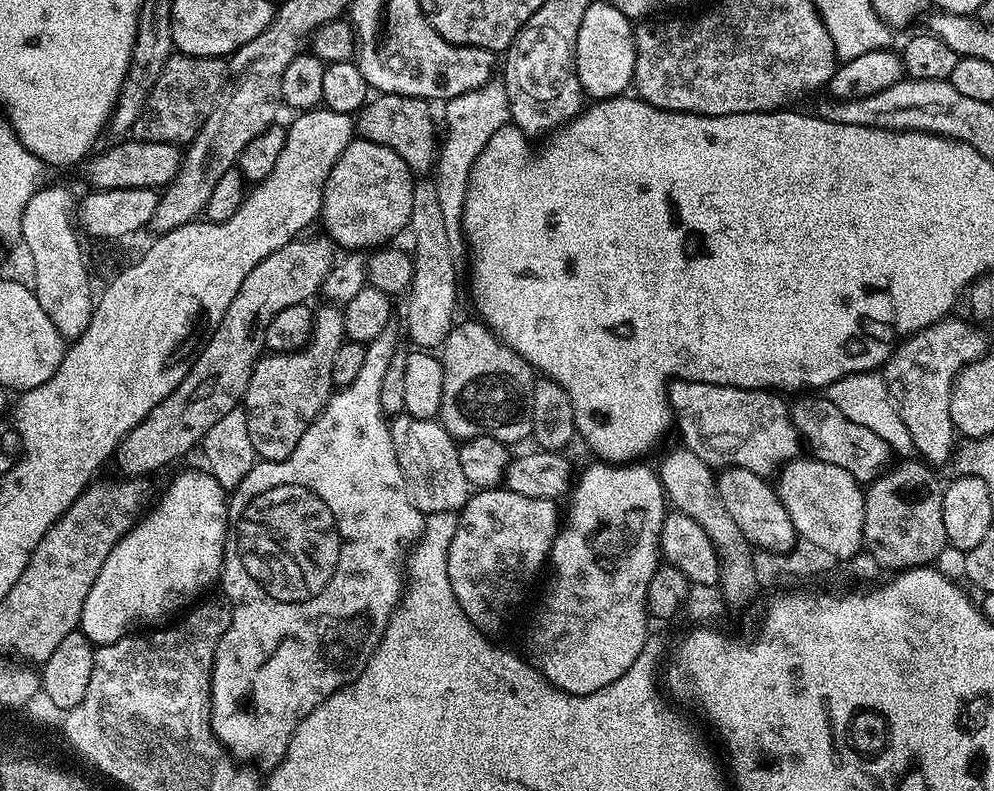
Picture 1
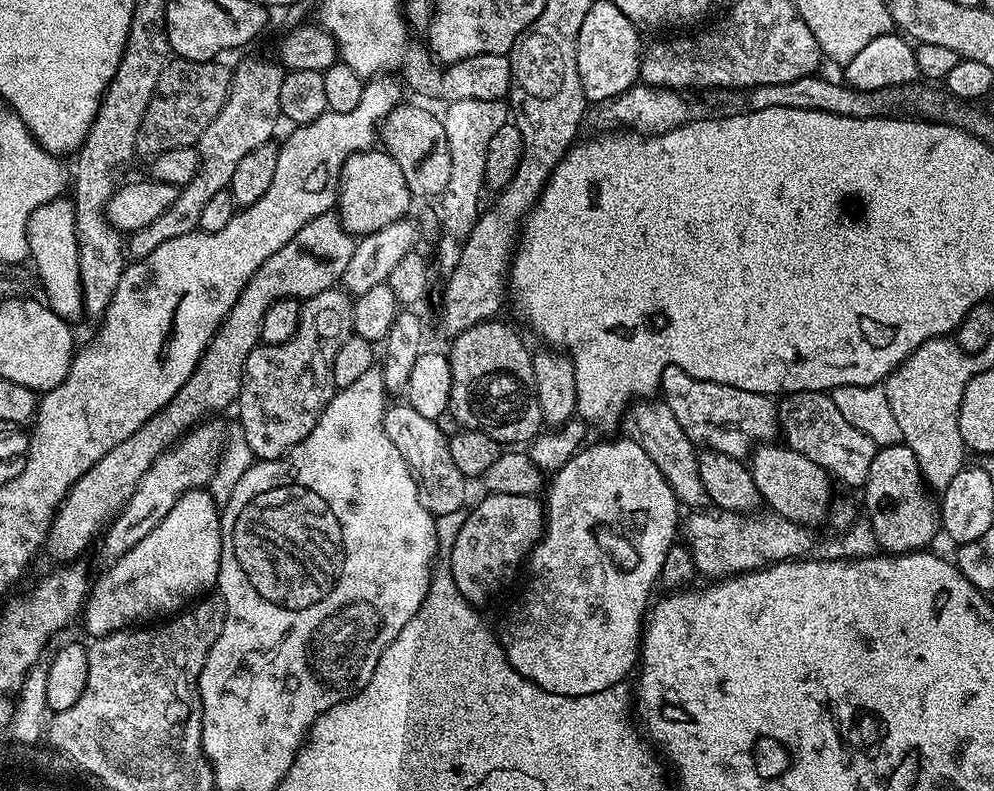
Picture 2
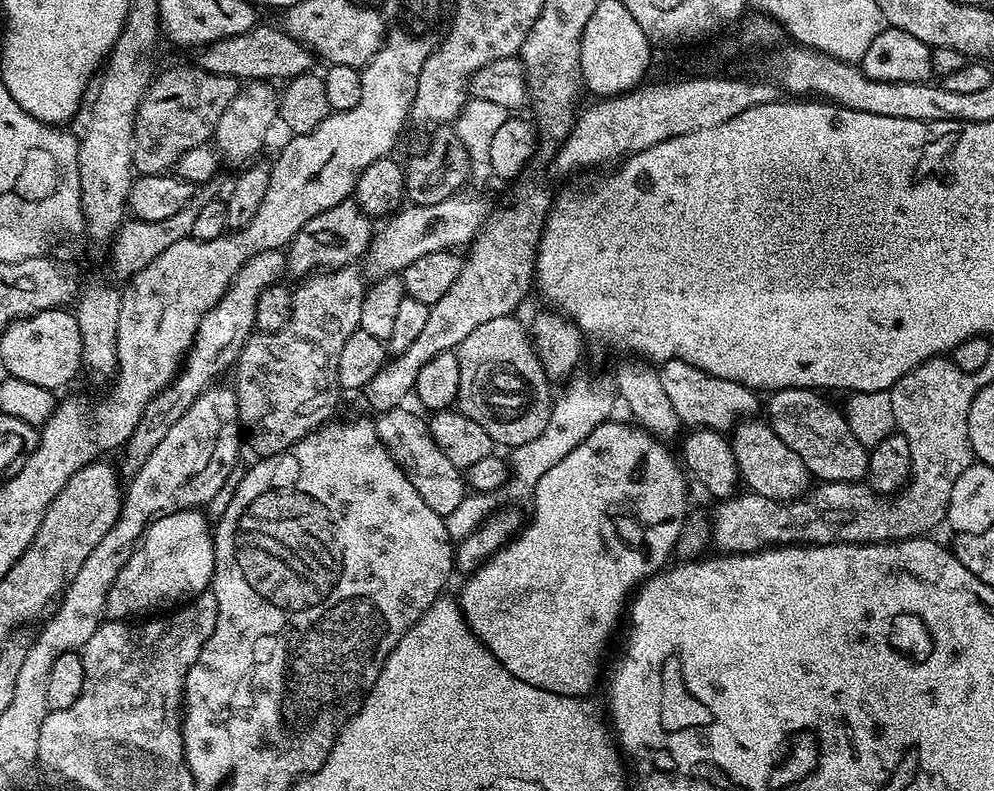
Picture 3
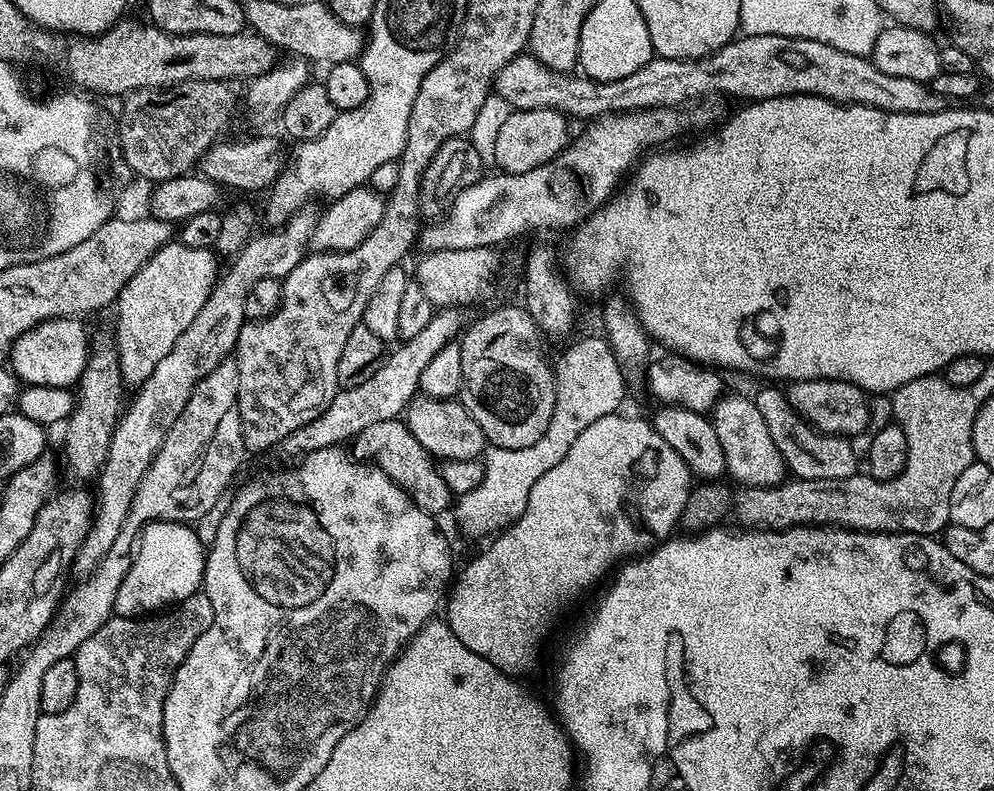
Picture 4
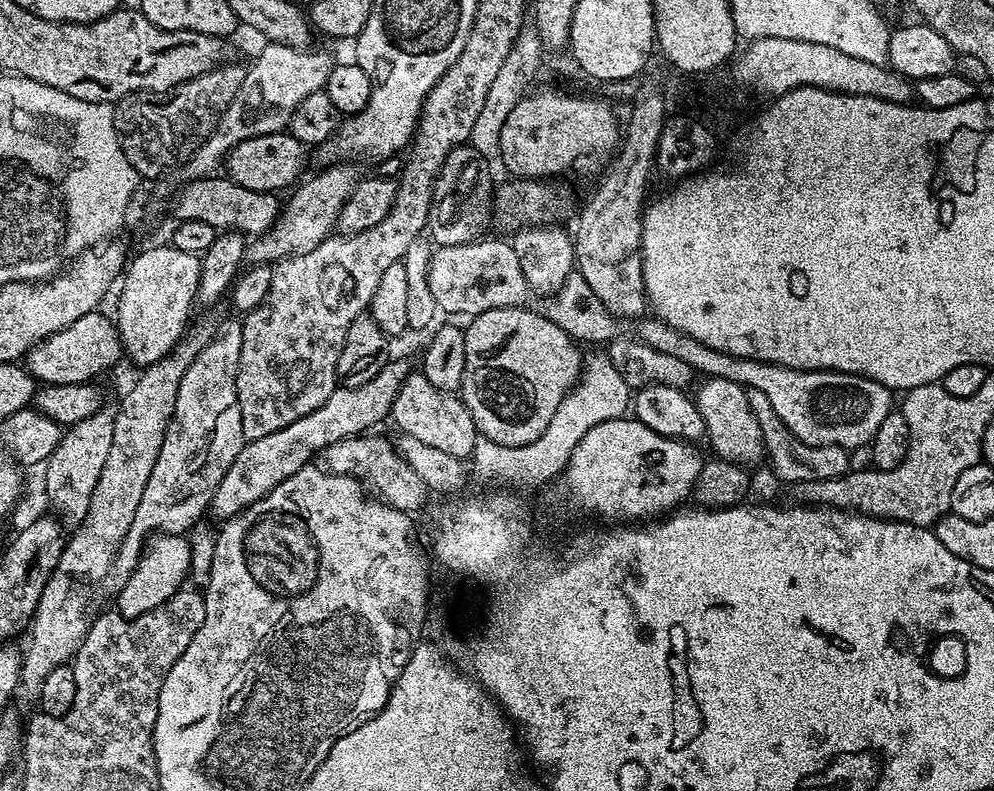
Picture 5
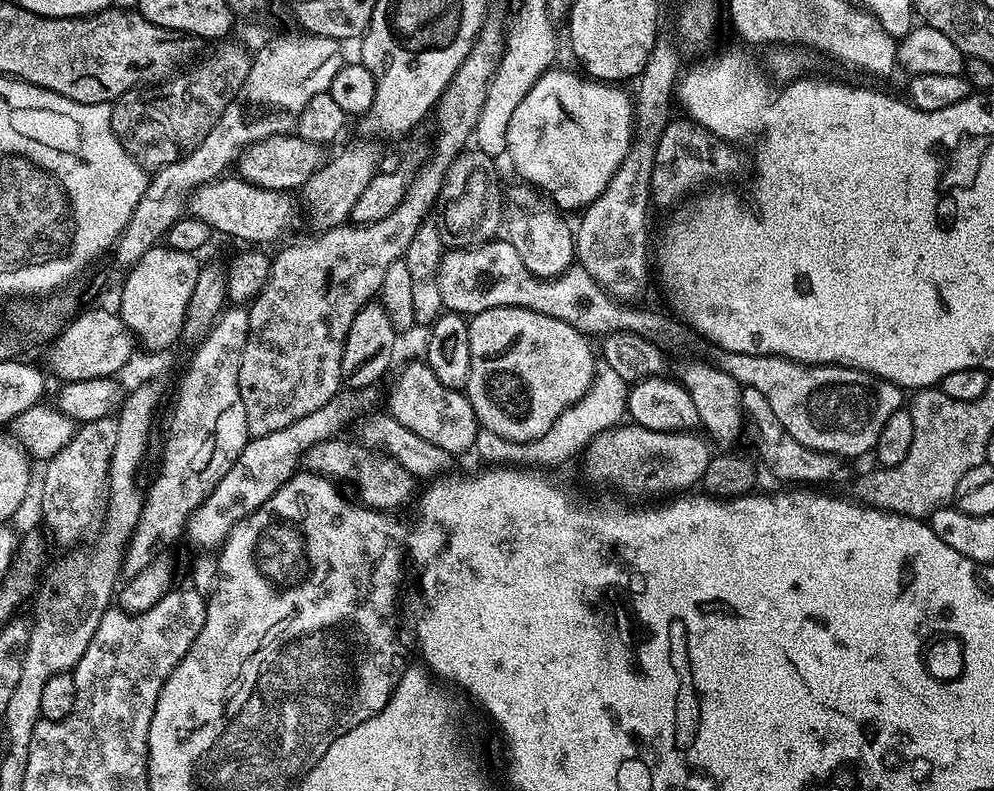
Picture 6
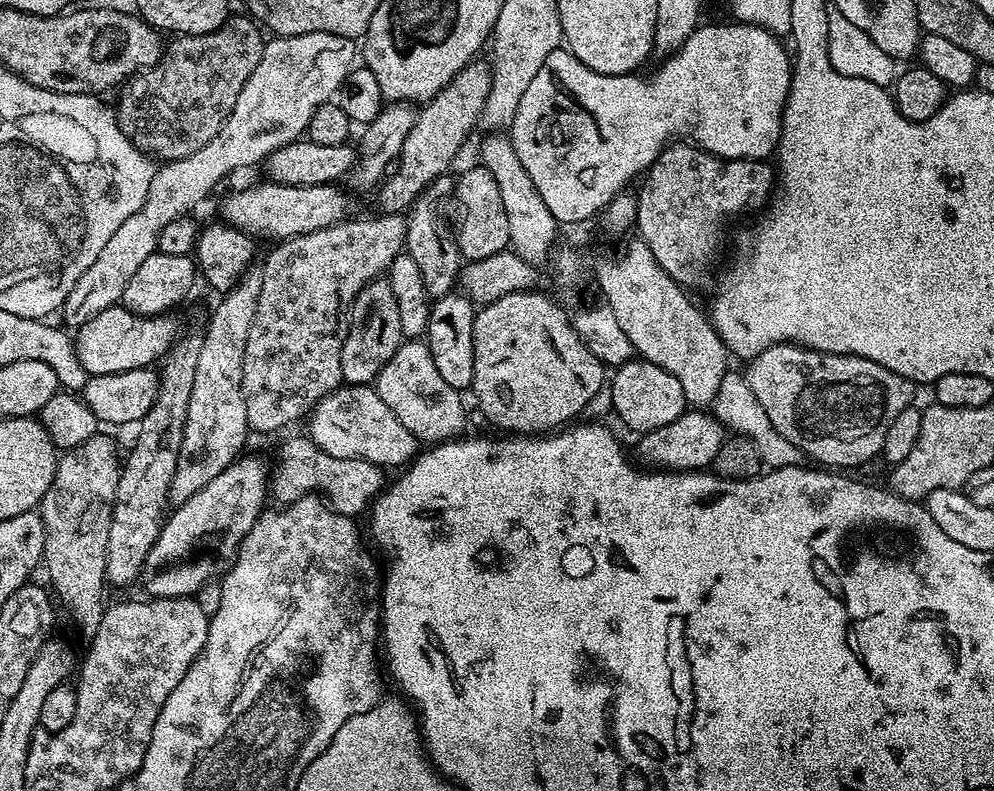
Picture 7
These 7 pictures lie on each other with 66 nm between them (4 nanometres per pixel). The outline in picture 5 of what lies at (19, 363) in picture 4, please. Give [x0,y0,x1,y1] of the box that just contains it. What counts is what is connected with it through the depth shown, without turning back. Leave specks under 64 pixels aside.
[26,310,122,385]

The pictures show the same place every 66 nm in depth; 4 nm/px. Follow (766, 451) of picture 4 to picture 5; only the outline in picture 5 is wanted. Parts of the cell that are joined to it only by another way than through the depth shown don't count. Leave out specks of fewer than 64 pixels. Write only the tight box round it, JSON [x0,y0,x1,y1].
[694,378,765,466]

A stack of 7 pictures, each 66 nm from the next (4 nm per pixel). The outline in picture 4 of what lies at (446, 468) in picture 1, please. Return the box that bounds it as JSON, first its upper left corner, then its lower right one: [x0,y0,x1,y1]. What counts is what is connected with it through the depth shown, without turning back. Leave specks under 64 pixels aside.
[350,418,454,514]

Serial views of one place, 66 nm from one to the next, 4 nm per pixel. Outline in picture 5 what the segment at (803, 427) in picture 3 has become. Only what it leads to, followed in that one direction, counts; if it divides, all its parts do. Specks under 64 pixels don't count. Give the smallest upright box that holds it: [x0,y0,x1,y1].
[747,389,849,486]

